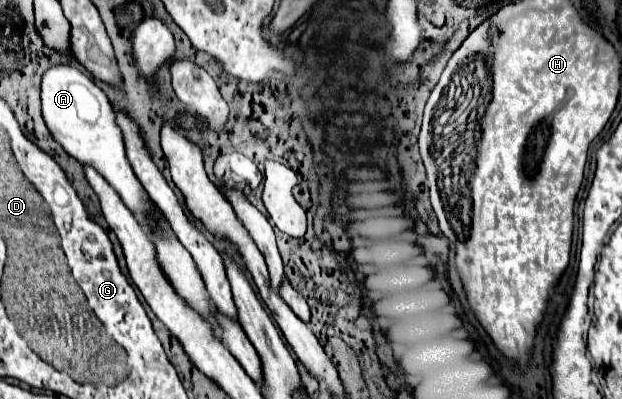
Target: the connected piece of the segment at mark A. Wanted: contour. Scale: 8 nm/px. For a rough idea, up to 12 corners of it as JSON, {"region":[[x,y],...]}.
{"region":[[68,65],[42,77],[54,141],[156,233],[104,91]]}

